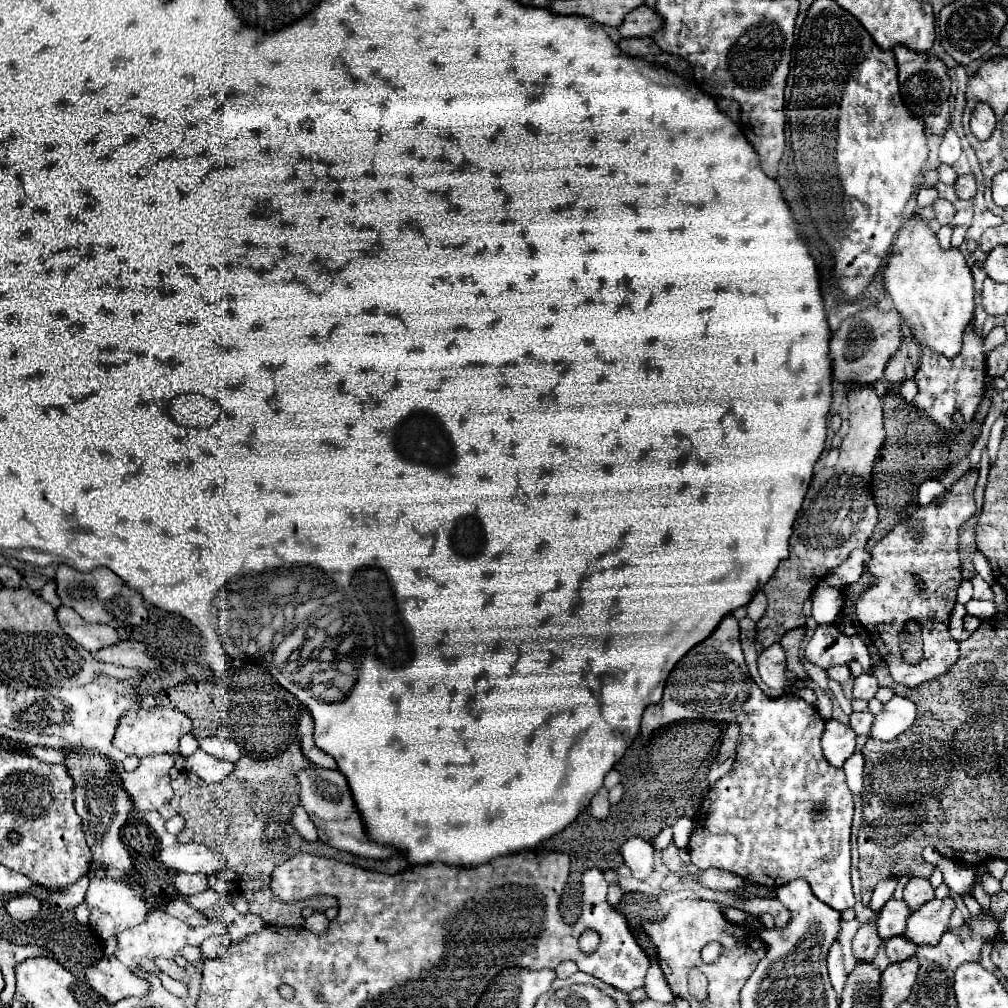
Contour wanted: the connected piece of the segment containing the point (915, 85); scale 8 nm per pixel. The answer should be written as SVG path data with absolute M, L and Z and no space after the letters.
M897 46L893 52L899 68L899 92L901 92L903 104L915 118L925 122L927 130L943 136L951 118L951 108L949 108L951 80L947 76L947 66L933 52L917 54L903 46Z

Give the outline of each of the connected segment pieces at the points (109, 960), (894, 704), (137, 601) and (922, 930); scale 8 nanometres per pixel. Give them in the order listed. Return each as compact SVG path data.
M103 956L97 964L89 966L85 980L109 1004L127 996L143 996L149 990L147 982L135 976L115 956Z
M893 696L875 716L871 738L893 740L901 732L905 732L913 724L913 720L915 720L915 704L909 698Z
M61 564L55 574L57 594L63 606L73 608L83 620L95 624L107 624L113 628L127 628L127 626L141 626L147 622L147 608L139 592L131 590L117 574L109 568L95 568L91 572L79 572L71 566Z
M951 896L943 900L933 898L925 902L907 920L905 936L915 944L937 944L941 934L949 928L953 910L955 910L955 900Z

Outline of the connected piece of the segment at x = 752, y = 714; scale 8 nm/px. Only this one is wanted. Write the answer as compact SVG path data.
M727 614L709 638L693 646L677 662L667 678L663 700L645 708L641 732L647 738L653 730L679 720L727 720L739 722L741 726L733 770L711 786L709 794L695 814L695 830L691 832L691 840L687 846L691 862L699 870L721 868L763 886L783 886L793 878L805 878L813 894L833 910L843 912L847 908L853 908L855 896L851 892L849 878L849 834L855 802L851 790L847 788L845 772L831 766L823 758L821 737L826 722L803 698L791 694L769 698L753 682L743 660L739 644L739 624L735 616Z

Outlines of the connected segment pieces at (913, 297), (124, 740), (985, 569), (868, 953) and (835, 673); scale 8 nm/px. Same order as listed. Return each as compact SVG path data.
M915 216L909 218L901 232L897 242L893 244L893 258L887 258L883 276L887 284L887 296L893 300L893 306L903 314L905 322L911 328L911 338L917 346L935 350L947 358L955 358L963 344L963 334L969 328L975 312L975 280L971 274L969 264L965 262L965 256L955 250L941 250L937 244L935 234L929 230L927 222L917 222Z
M155 706L149 710L137 708L137 710L129 710L121 718L115 738L113 738L113 746L125 754L137 756L137 758L143 758L147 754L177 754L179 738L189 734L191 728L193 728L191 720L175 708L161 708L161 706Z
M976 550L974 552L973 562L977 574L992 586L996 582L995 577L993 576L989 562L980 551Z
M877 916L869 922L863 922L853 938L853 952L855 952L855 958L857 960L873 960L875 958L875 952L877 952L877 946L881 944L883 940L879 938L877 934Z
M831 666L831 670L827 670L827 676L843 684L845 680L849 680L849 678L851 678L851 672L849 672L849 668L847 668L847 666Z

